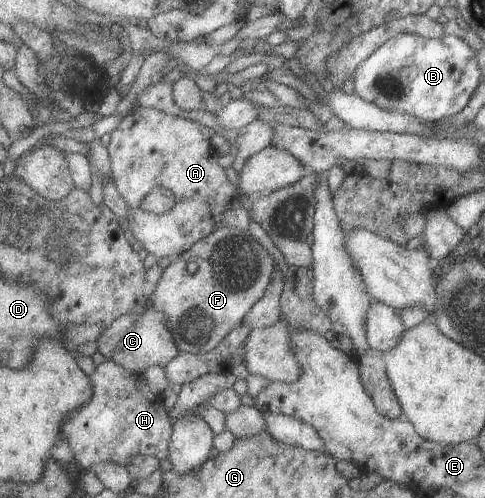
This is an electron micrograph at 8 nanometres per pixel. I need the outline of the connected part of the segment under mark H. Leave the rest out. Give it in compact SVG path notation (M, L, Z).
M105 360L97 365L89 380L93 389L91 399L71 412L62 423L64 439L67 439L74 453L75 462L88 471L93 465L107 461L127 466L133 455L151 456L158 460L168 457L173 422L169 421L168 409L163 405L162 398L151 391L142 374L127 371L114 361Z

